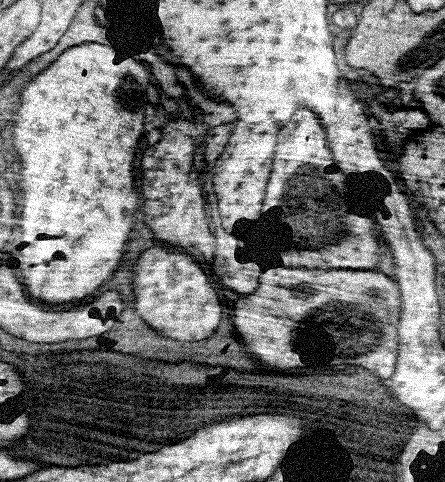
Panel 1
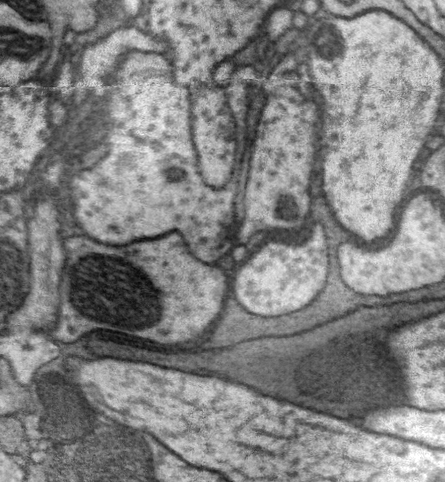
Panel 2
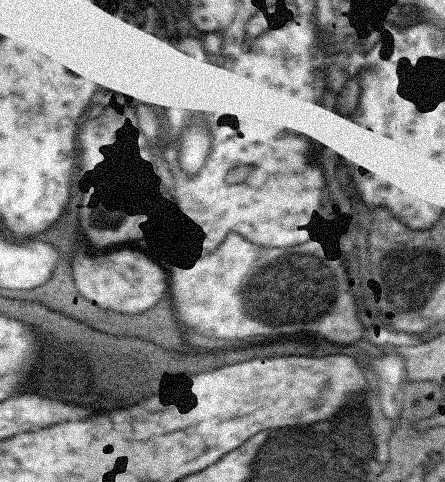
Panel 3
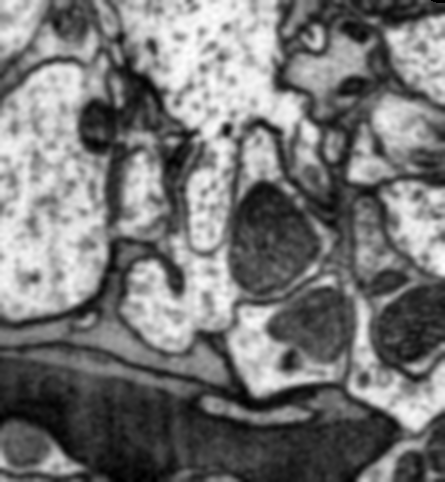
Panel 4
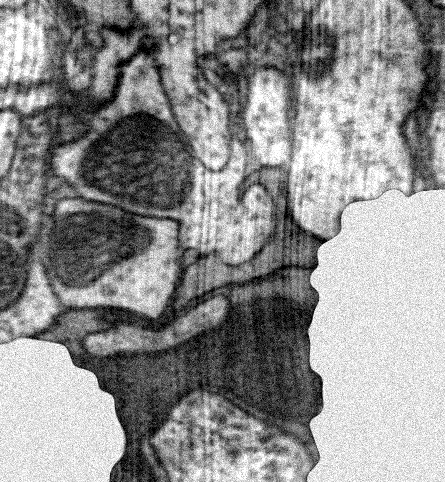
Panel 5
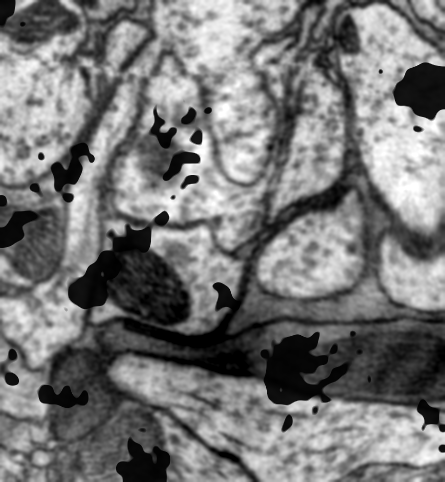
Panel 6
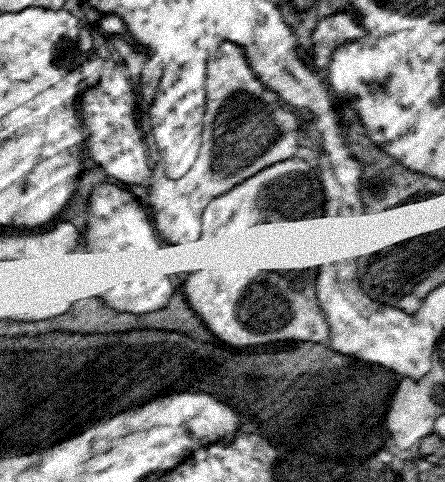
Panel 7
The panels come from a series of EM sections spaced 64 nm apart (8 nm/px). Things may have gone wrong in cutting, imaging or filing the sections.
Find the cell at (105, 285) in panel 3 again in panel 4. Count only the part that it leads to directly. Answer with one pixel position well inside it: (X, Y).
(270, 241)

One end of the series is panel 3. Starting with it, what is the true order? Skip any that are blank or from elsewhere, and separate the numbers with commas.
3, 2, 6, 1, 7, 4, 5

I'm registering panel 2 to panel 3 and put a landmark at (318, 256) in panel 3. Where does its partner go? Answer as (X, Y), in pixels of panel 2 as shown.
(83, 258)

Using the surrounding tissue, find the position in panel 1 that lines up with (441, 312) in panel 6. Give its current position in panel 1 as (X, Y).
(49, 345)

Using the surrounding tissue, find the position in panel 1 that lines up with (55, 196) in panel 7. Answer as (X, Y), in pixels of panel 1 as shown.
(106, 272)

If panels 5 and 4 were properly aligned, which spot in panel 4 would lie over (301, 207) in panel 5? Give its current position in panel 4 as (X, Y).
(98, 280)

